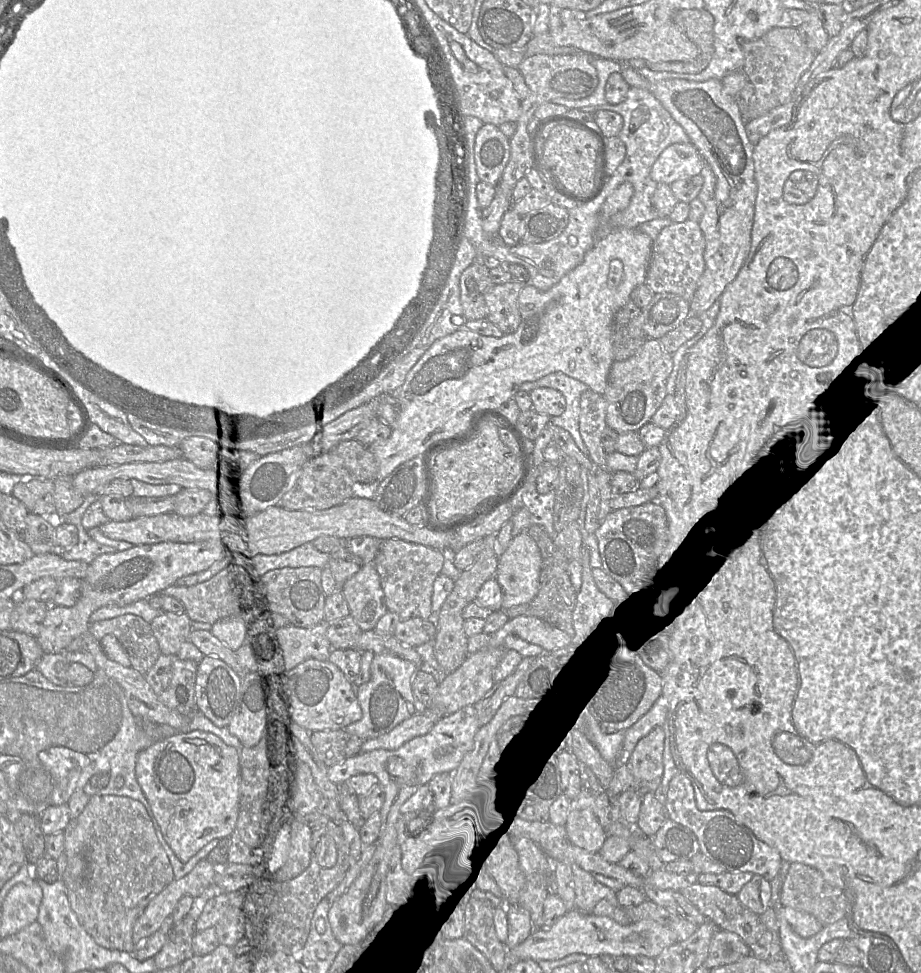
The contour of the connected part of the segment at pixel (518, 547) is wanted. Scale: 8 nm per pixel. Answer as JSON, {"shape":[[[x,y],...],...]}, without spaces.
{"shape":[[[527,532],[512,538],[507,548],[500,552],[495,579],[503,593],[502,609],[530,602],[538,594],[542,557],[540,549]]]}

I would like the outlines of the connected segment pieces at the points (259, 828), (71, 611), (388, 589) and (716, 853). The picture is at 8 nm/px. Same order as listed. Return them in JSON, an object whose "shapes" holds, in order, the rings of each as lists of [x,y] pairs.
{"shapes":[[[[268,719],[255,746],[240,749],[240,810],[236,833],[249,847],[261,847],[274,818],[289,818],[291,815],[288,800],[300,761],[291,729],[276,719]]],[[[161,542],[135,545],[129,549],[97,556],[82,578],[80,596],[72,606],[49,604],[36,640],[43,652],[65,653],[73,639],[89,630],[90,615],[103,606],[124,606],[148,599],[173,585],[179,578],[197,574],[218,561],[227,550],[227,542]]],[[[400,539],[381,540],[374,567],[380,577],[388,611],[398,614],[401,620],[435,620],[436,615],[432,611],[433,583],[441,574],[444,561],[449,554],[453,553]]],[[[684,775],[674,776],[666,792],[666,818],[690,829],[697,837],[700,852],[712,862],[727,869],[727,872],[751,872],[768,881],[780,871],[782,858],[779,852],[759,840],[755,834],[726,810],[702,811],[697,807],[691,781]]]]}

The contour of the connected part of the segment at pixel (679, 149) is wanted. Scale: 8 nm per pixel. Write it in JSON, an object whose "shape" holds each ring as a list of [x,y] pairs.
{"shape":[[[690,143],[668,146],[658,157],[651,169],[651,178],[658,184],[673,182],[700,174],[705,161],[697,148]]]}

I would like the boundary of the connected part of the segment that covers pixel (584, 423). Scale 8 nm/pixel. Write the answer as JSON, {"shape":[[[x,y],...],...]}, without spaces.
{"shape":[[[588,389],[581,395],[579,431],[588,456],[599,469],[607,469],[602,433],[606,424],[607,403],[603,395]]]}

